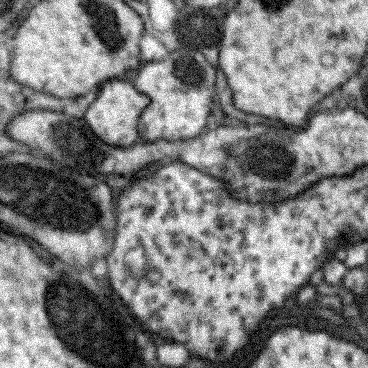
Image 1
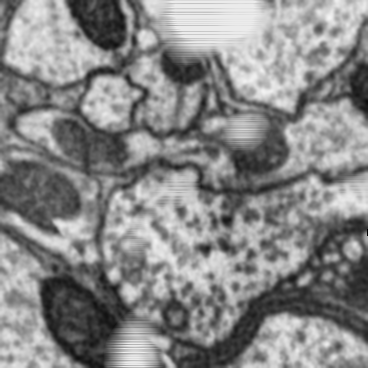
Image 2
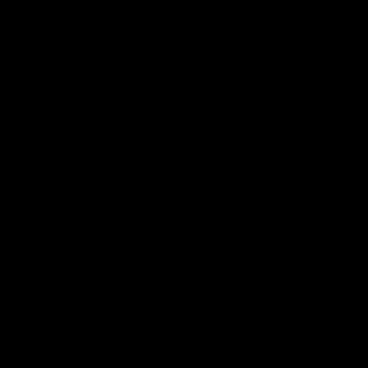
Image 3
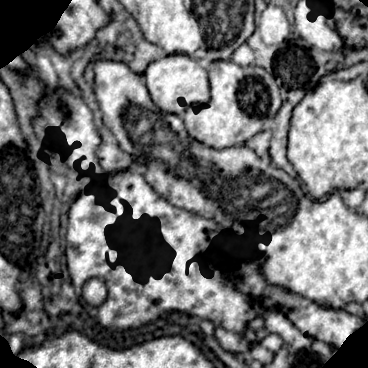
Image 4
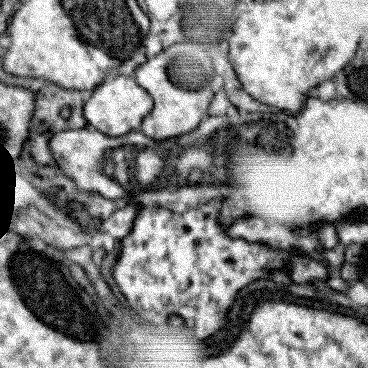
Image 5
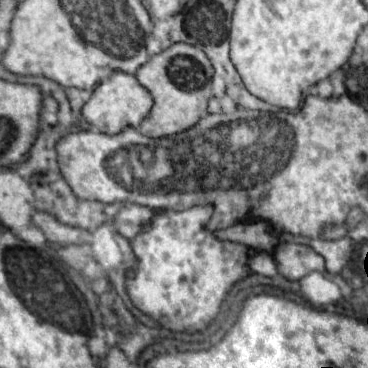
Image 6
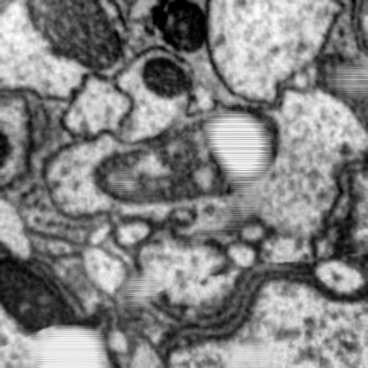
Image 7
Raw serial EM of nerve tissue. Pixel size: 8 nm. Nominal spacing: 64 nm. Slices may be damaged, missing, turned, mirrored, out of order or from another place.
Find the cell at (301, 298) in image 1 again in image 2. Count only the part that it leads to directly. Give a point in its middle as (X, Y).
(303, 280)

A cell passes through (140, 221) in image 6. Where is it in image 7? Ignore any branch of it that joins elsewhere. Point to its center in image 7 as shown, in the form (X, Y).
(128, 233)

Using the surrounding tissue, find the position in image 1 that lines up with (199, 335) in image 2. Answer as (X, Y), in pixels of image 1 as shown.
(206, 344)

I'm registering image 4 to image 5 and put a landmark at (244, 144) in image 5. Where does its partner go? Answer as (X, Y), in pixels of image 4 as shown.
(256, 188)

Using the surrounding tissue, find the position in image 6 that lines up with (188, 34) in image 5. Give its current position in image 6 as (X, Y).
(188, 34)

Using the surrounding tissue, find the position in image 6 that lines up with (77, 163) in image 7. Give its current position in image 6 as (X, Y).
(94, 152)

